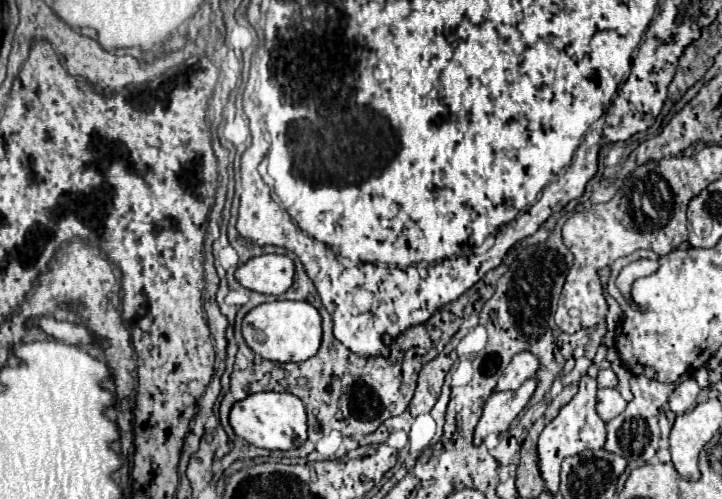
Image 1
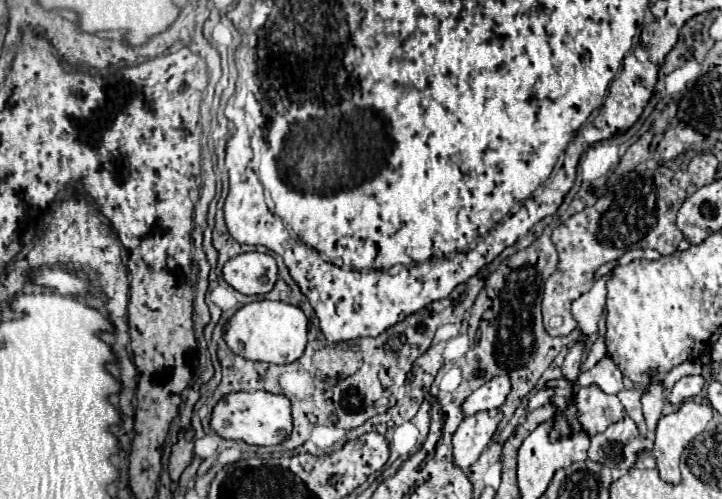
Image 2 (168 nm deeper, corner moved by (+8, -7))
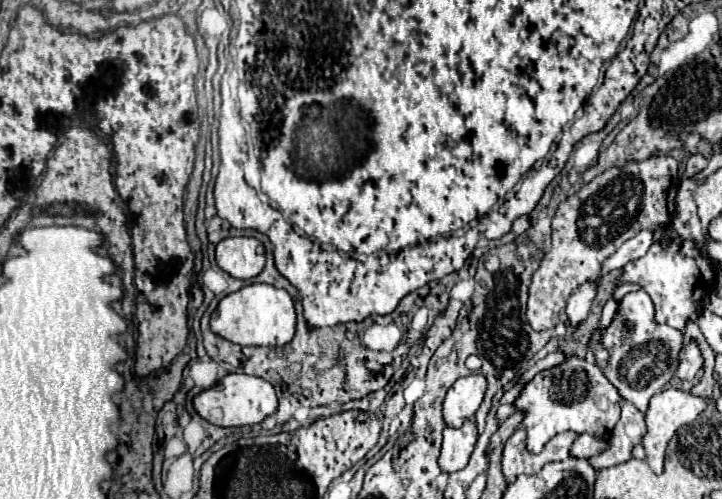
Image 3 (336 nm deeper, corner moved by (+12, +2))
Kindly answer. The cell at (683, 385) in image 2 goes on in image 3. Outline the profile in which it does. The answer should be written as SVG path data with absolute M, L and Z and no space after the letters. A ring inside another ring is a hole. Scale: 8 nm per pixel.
M690 340L682 350L682 360L680 360L680 366L676 370L676 376L684 382L692 380L696 376L696 372L702 368L702 362L704 362L704 358L702 358L702 352L698 348L698 342Z

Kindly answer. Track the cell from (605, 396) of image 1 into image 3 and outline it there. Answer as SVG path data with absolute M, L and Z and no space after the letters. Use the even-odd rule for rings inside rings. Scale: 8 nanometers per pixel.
M568 356L558 366L538 372L522 388L520 396L512 404L516 412L524 416L520 428L526 430L528 452L538 454L542 452L544 444L560 432L570 430L576 434L592 434L592 436L610 434L620 418L622 398L594 362L588 362L586 358L578 356Z

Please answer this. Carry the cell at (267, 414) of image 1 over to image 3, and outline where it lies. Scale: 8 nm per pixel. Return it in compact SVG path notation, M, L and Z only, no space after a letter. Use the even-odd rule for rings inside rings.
M226 374L212 388L194 396L194 408L206 422L216 426L252 426L276 412L278 398L274 386L264 378L248 374Z

